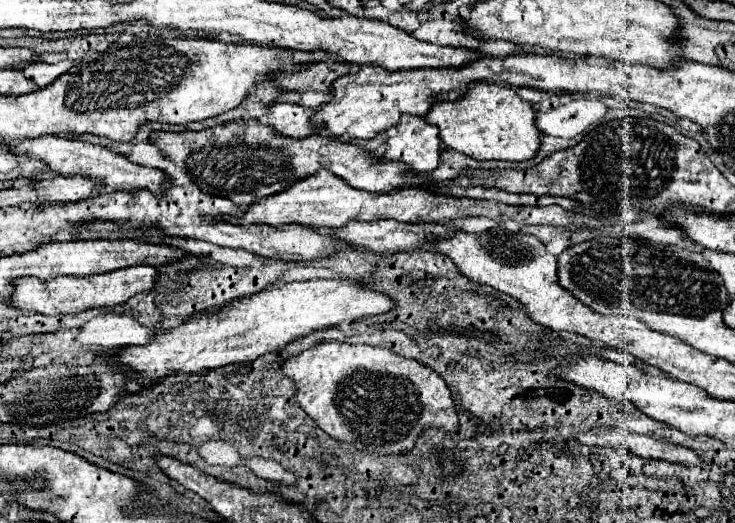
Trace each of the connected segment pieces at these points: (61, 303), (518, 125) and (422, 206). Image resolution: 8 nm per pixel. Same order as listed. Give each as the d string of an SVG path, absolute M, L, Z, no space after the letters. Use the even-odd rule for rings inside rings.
M131 266L117 270L113 274L103 274L103 276L91 276L91 278L55 278L55 280L39 280L33 276L27 278L17 278L13 280L13 294L9 304L17 310L31 310L39 312L45 316L55 316L55 314L77 314L87 308L103 308L103 306L115 306L121 302L131 300L133 296L141 292L151 292L155 288L155 278L157 270L153 266Z
M473 84L457 102L437 102L427 122L439 128L445 146L467 154L475 160L507 160L525 162L535 158L541 146L541 130L535 128L533 104L521 100L513 88L495 84Z
M319 170L315 176L311 176L311 178L305 178L305 180L299 180L299 182L295 182L293 186L289 186L287 190L283 190L283 194L273 194L271 198L263 198L263 200L259 200L259 202L255 202L255 204L251 204L249 208L247 208L247 212L245 212L245 216L243 218L229 218L229 216L225 216L227 220L231 220L231 222L247 222L247 224L269 224L269 226L283 226L283 224L309 224L309 226L315 226L315 228L343 228L347 222L351 222L351 220L383 220L383 218L395 218L395 220L399 220L399 222L413 222L413 224L421 224L421 222L433 222L433 224L439 224L439 222L449 222L449 220L457 220L457 218L465 218L465 216L479 216L479 200L469 200L469 198L453 198L453 196L443 196L443 194L437 194L437 192L429 192L429 190L423 190L423 188L403 188L403 190L399 190L399 192L391 192L391 194L379 194L379 192L365 192L365 190L355 190L355 188L351 188L351 186L347 186L347 182L343 182L341 178L337 178L337 176L333 176L331 172L327 172L327 170Z

